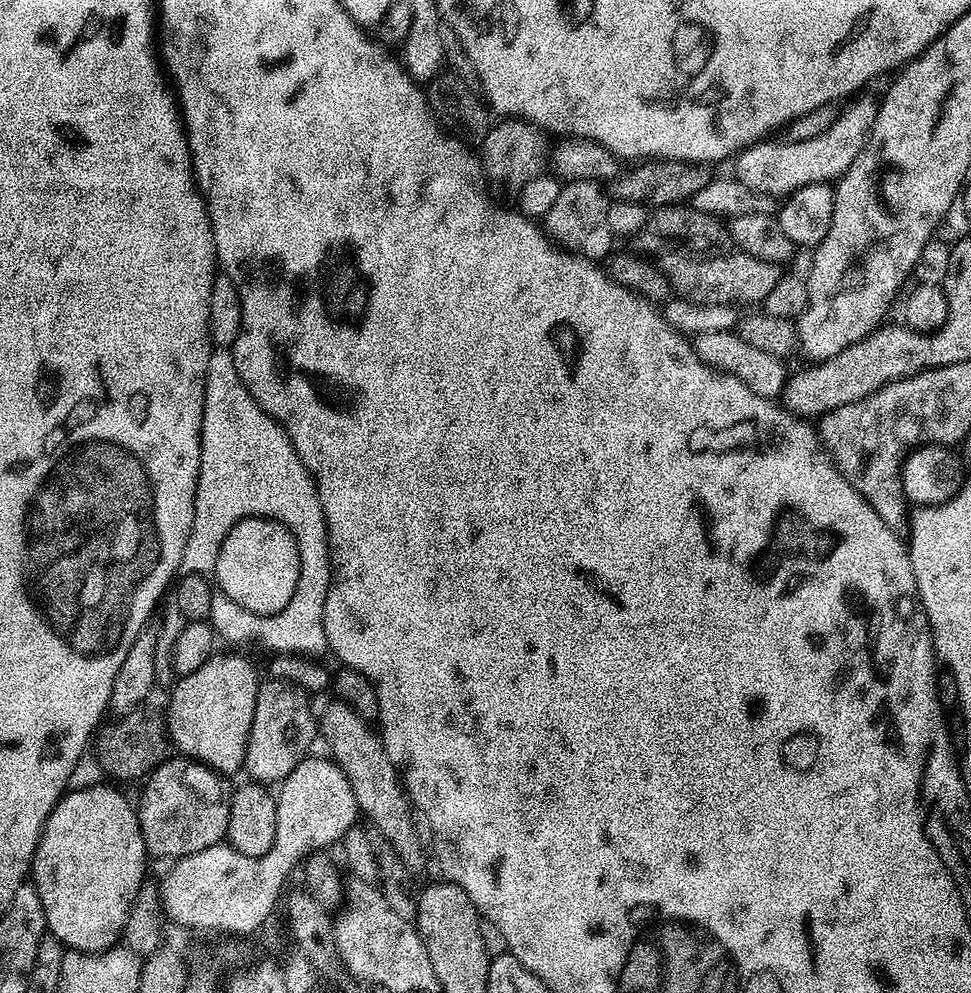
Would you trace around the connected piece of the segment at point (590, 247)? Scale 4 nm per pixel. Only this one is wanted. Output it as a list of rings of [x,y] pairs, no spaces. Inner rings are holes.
[[[573,180],[560,189],[558,202],[550,214],[542,217],[542,227],[549,237],[561,248],[587,260],[607,261],[614,251],[614,237],[610,230],[608,206],[610,197],[603,187],[594,180]]]

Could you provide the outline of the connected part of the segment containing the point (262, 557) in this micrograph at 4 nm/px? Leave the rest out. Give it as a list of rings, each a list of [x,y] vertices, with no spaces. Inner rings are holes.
[[[251,516],[226,534],[220,547],[214,584],[226,598],[259,616],[278,614],[296,596],[300,577],[300,555],[296,539],[284,524]]]

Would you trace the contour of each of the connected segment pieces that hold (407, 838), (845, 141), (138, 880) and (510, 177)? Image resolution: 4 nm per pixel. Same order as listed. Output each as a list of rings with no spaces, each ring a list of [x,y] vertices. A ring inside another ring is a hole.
[[[336,698],[332,702],[333,704],[325,706],[324,713],[319,713],[319,735],[328,743],[328,748],[332,751],[328,751],[331,759],[349,780],[363,819],[368,819],[380,831],[379,835],[398,854],[405,868],[415,870],[424,860],[424,848],[420,845],[419,834],[416,833],[417,817],[404,791],[400,773],[390,762],[377,729],[343,700]]]
[[[863,96],[856,98],[861,100],[853,99],[853,104],[845,112],[843,109],[826,134],[818,134],[818,138],[810,138],[810,142],[761,142],[750,145],[735,157],[735,179],[750,186],[750,190],[773,198],[787,198],[806,186],[839,181],[867,146],[868,136],[876,121],[877,101]]]
[[[101,782],[92,788],[80,789],[77,792],[65,791],[64,795],[54,806],[54,810],[44,823],[44,829],[40,831],[40,845],[36,848],[36,854],[32,857],[32,867],[30,869],[31,879],[38,890],[38,898],[42,898],[42,910],[44,911],[44,923],[47,931],[53,936],[57,936],[64,943],[65,949],[74,952],[105,952],[113,947],[124,935],[124,923],[128,921],[128,911],[132,908],[132,903],[136,901],[136,895],[140,893],[141,884],[145,883],[144,876],[144,856],[146,849],[142,830],[140,829],[140,817],[137,809],[119,792],[116,788],[107,788],[107,783]]]
[[[504,118],[493,123],[486,138],[479,145],[478,155],[484,166],[484,177],[488,179],[491,191],[504,196],[519,197],[520,191],[536,176],[545,175],[550,164],[549,137],[527,120]]]

